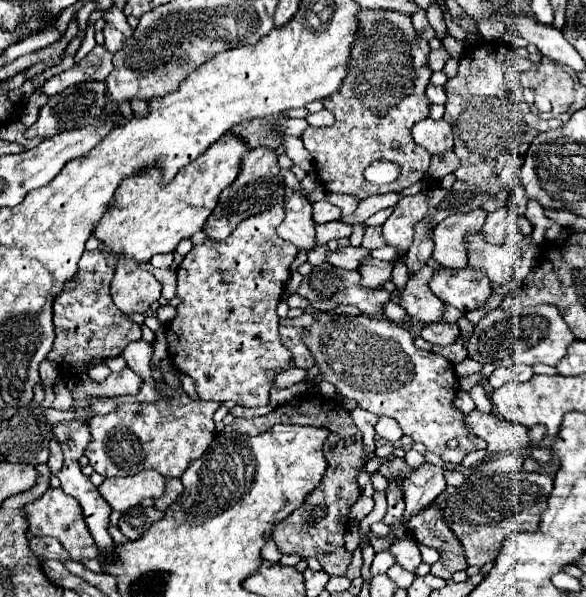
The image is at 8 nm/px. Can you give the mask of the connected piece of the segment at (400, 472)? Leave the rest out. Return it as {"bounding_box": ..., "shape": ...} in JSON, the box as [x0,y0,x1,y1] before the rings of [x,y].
{"bounding_box":[378,458,410,480],"shape":[[[402,458],[388,460],[388,462],[384,462],[378,470],[380,470],[380,474],[386,476],[388,480],[392,480],[392,478],[400,478],[400,480],[404,480],[404,478],[408,476],[408,472],[410,472],[410,468],[404,464]]]}

